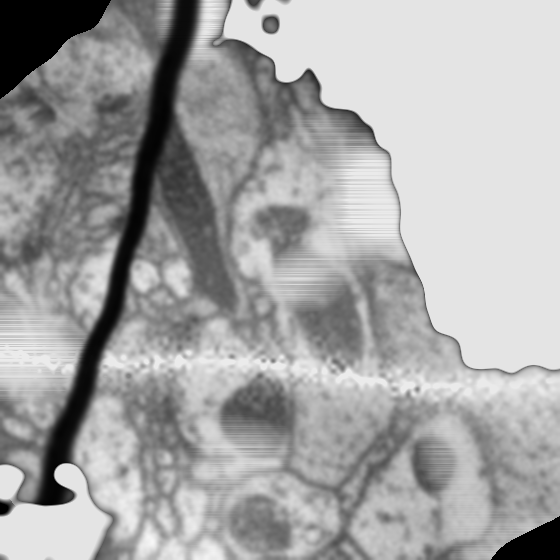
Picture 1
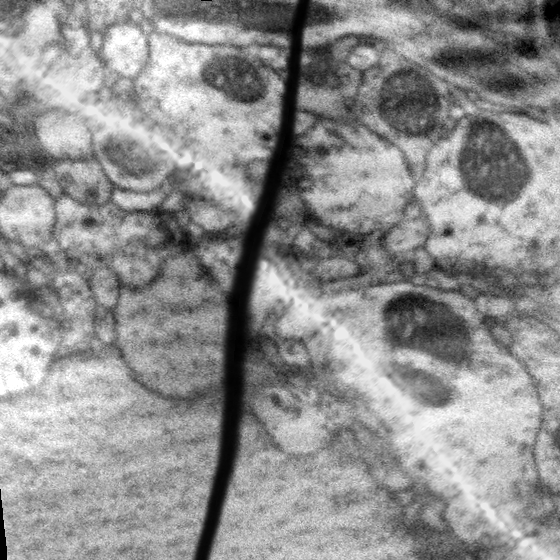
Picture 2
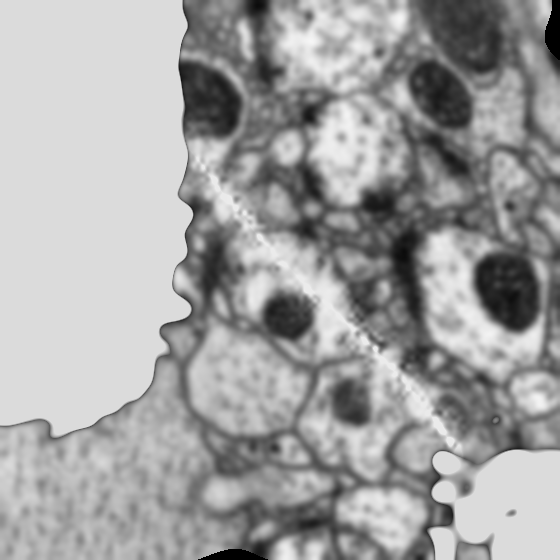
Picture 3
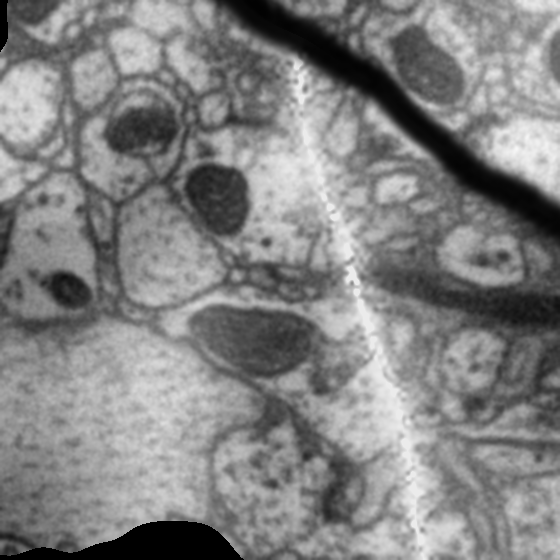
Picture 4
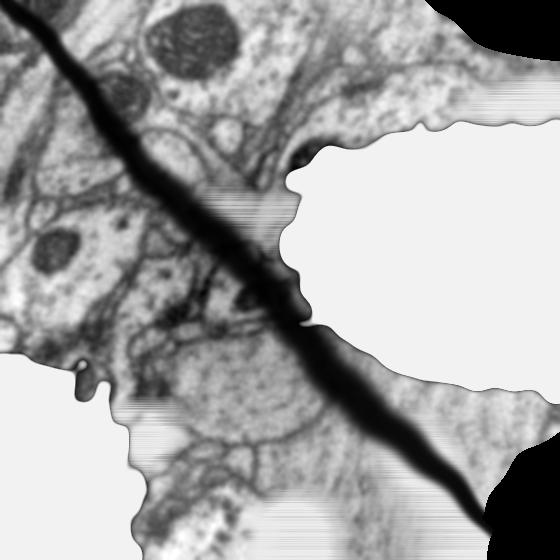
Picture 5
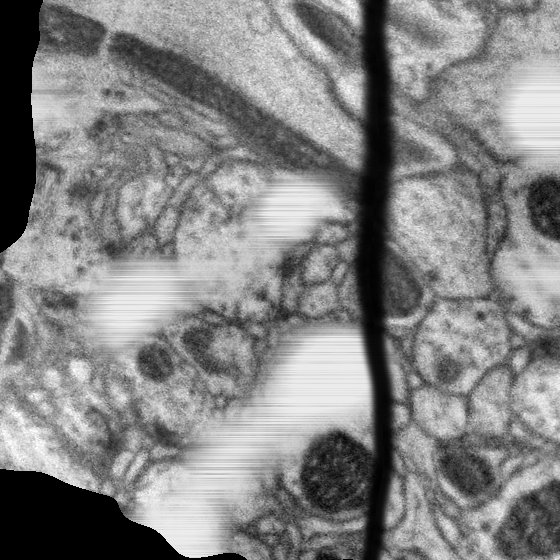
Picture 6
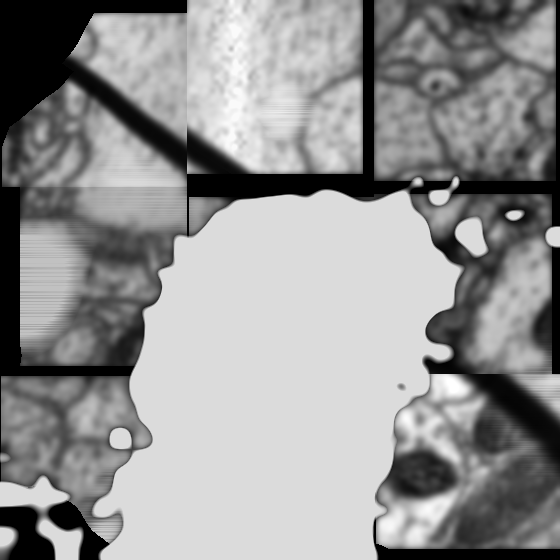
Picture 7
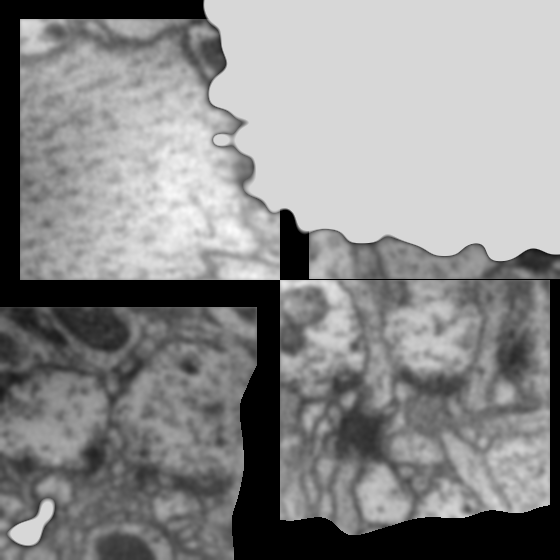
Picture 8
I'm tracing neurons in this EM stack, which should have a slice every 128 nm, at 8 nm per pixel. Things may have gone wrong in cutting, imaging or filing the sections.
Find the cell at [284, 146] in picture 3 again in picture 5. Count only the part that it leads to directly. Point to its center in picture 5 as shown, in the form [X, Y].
[228, 134]

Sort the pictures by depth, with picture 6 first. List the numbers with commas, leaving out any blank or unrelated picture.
6, 1, 4, 8, 3, 7, 2, 5

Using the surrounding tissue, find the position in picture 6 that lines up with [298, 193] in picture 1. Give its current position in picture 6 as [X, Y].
[358, 68]

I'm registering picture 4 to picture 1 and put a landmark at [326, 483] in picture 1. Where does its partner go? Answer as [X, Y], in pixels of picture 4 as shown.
[126, 204]

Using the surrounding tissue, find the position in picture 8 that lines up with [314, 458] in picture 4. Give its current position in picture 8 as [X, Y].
[290, 415]

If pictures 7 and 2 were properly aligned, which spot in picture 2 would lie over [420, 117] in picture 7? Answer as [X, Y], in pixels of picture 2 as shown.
[151, 308]

